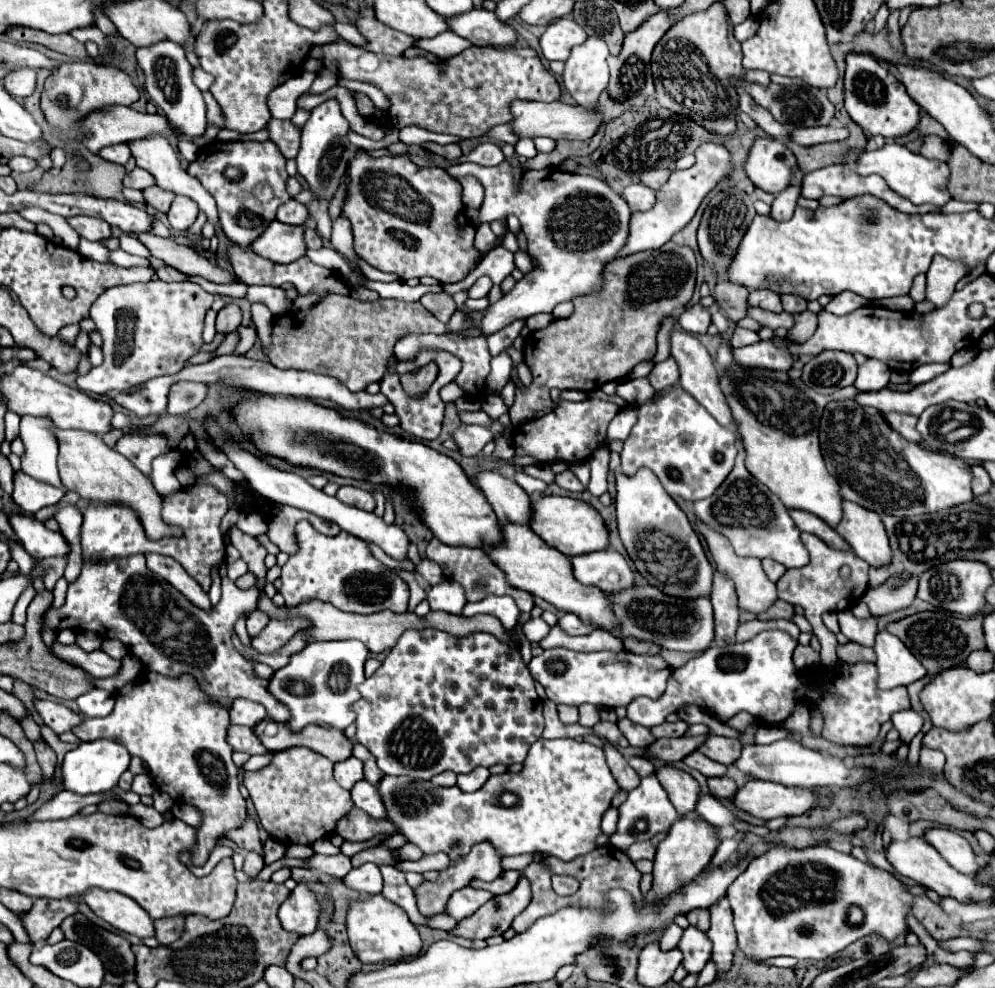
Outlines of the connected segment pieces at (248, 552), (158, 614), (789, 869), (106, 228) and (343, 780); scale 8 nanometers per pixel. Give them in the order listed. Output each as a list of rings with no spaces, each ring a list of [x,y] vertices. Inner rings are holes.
[[[236,525],[230,529],[230,541],[232,545],[240,551],[240,557],[246,561],[248,569],[258,575],[258,589],[264,589],[264,575],[266,575],[266,565],[264,565],[264,557],[266,557],[266,549],[254,541],[254,537],[242,533]]]
[[[130,555],[100,563],[86,563],[80,577],[68,587],[66,603],[60,609],[46,613],[46,627],[60,631],[72,627],[76,631],[100,631],[104,639],[122,641],[132,655],[136,655],[148,671],[156,671],[168,677],[178,673],[194,675],[200,685],[216,699],[232,701],[238,697],[250,699],[266,707],[272,721],[288,719],[288,711],[280,707],[268,695],[268,679],[260,679],[252,673],[250,663],[236,651],[232,643],[234,623],[256,609],[258,589],[238,589],[230,579],[222,581],[222,599],[212,613],[200,611],[178,589],[146,567],[144,555]]]
[[[770,845],[770,849],[748,863],[748,867],[728,887],[728,901],[734,911],[734,927],[738,935],[738,949],[746,957],[766,959],[776,955],[792,955],[796,959],[826,959],[866,935],[878,935],[894,941],[900,933],[910,933],[906,917],[912,913],[912,903],[904,903],[902,895],[908,885],[892,873],[864,863],[852,855],[840,853],[828,845],[814,845],[792,849],[784,845]],[[860,907],[864,921],[856,927],[848,925],[848,911]]]
[[[70,217],[66,219],[70,223],[70,227],[84,239],[88,241],[100,241],[100,239],[108,239],[112,235],[110,225],[98,217]]]
[[[348,757],[346,761],[340,761],[334,765],[334,777],[344,789],[352,789],[352,785],[360,779],[364,779],[362,765],[356,757]]]

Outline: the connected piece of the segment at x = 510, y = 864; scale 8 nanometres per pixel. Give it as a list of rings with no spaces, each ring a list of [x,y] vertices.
[[[524,853],[524,855],[514,855],[514,857],[504,857],[502,859],[502,867],[504,869],[516,869],[516,871],[524,871],[532,861],[536,859],[536,855],[532,853]]]

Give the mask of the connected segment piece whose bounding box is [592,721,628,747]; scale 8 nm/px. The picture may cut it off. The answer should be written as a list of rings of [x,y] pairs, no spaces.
[[[600,721],[592,727],[592,731],[604,739],[608,739],[610,743],[618,745],[618,747],[628,747],[628,741],[624,739],[624,735],[618,731],[616,723],[608,723],[608,721]]]

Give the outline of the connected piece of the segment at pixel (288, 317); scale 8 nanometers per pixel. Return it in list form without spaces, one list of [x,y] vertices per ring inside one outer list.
[[[426,293],[420,303],[396,299],[358,301],[348,295],[328,295],[312,311],[288,311],[286,315],[274,319],[272,345],[268,347],[266,355],[278,369],[330,375],[342,381],[350,391],[362,391],[368,383],[380,381],[380,375],[384,375],[384,367],[392,357],[394,343],[400,339],[400,335],[406,335],[408,331],[444,333],[444,323],[448,323],[454,311],[456,305],[446,293]]]

